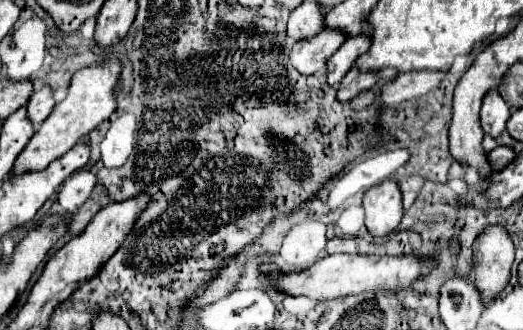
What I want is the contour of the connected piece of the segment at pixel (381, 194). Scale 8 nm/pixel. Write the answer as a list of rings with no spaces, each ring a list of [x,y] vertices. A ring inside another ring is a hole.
[[[386,179],[368,189],[362,199],[366,227],[372,235],[382,237],[398,227],[402,219],[402,193],[394,179]]]

